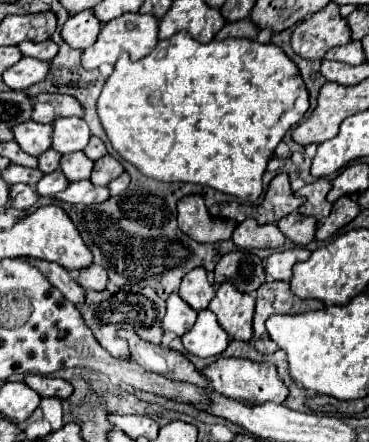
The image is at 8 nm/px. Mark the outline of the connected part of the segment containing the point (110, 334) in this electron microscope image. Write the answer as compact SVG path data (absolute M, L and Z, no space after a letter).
M126 286L118 288L116 292L102 290L102 292L86 292L86 298L82 304L76 304L80 310L86 326L92 330L96 340L116 358L130 358L128 344L118 336L118 328L126 328L136 332L140 338L146 338L154 344L160 344L162 338L162 316L164 316L164 300L158 298L158 294L152 288L142 286Z

